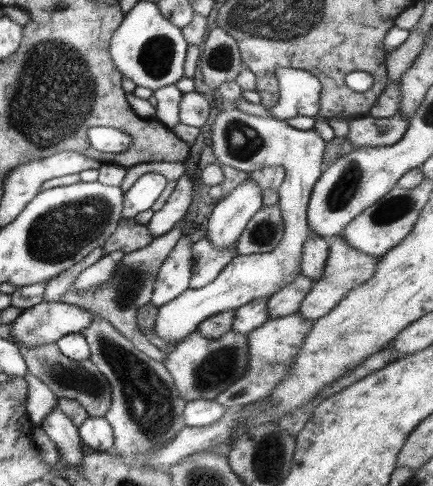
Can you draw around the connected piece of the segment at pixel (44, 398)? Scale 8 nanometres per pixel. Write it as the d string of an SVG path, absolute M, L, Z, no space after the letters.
M26 372L23 378L27 383L25 412L28 416L28 421L34 427L41 426L44 416L47 415L52 407L56 406L57 398L49 387L46 387L40 379L34 377L31 373Z

